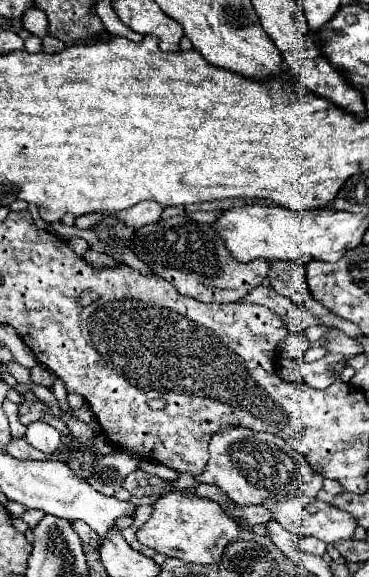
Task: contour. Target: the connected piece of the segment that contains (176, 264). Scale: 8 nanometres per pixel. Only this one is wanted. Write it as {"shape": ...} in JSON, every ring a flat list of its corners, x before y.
{"shape":[[172,216,154,224,142,226,134,232,134,254,152,268,154,274,170,282,182,296,192,296,200,302,238,302,260,286,270,270,268,260,254,260,248,264,236,262,216,236,212,224,198,224,186,216]]}

